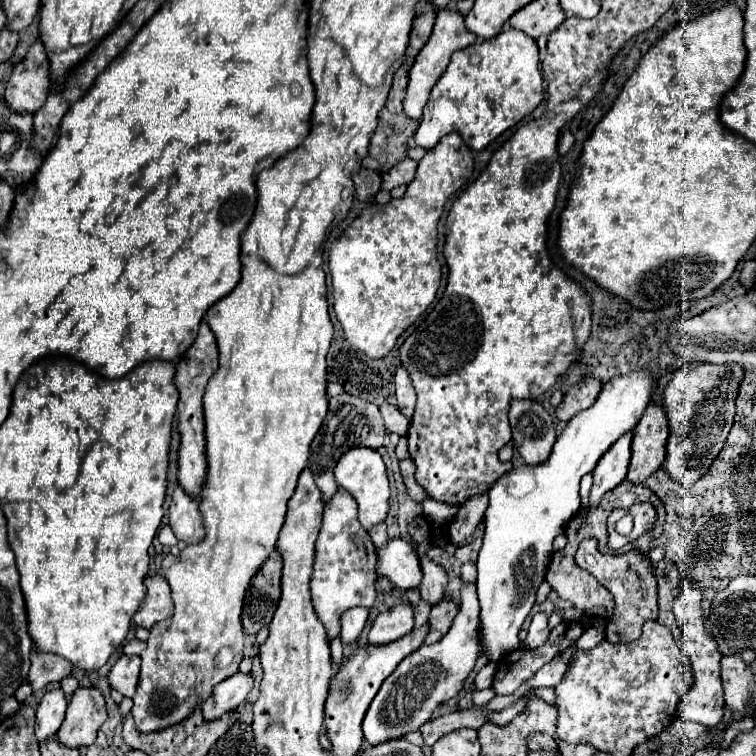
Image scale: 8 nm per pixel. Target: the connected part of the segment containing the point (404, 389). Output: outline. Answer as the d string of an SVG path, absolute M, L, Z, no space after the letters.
M398 367L398 373L396 373L394 381L396 381L398 409L400 409L406 417L412 417L414 405L416 405L416 393L414 393L414 387L412 387L412 379L408 377L408 373L406 373L402 367Z

